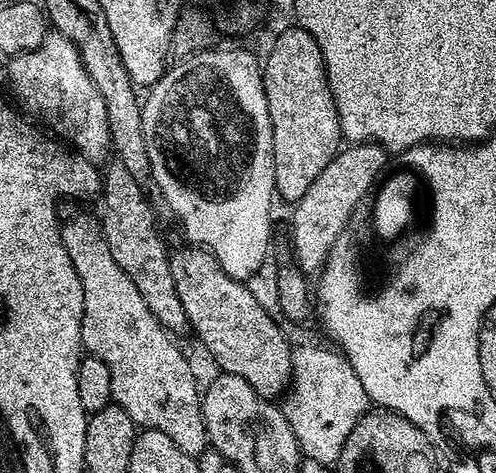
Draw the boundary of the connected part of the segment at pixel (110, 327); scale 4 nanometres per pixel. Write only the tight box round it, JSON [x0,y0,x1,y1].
[61,218,208,456]

